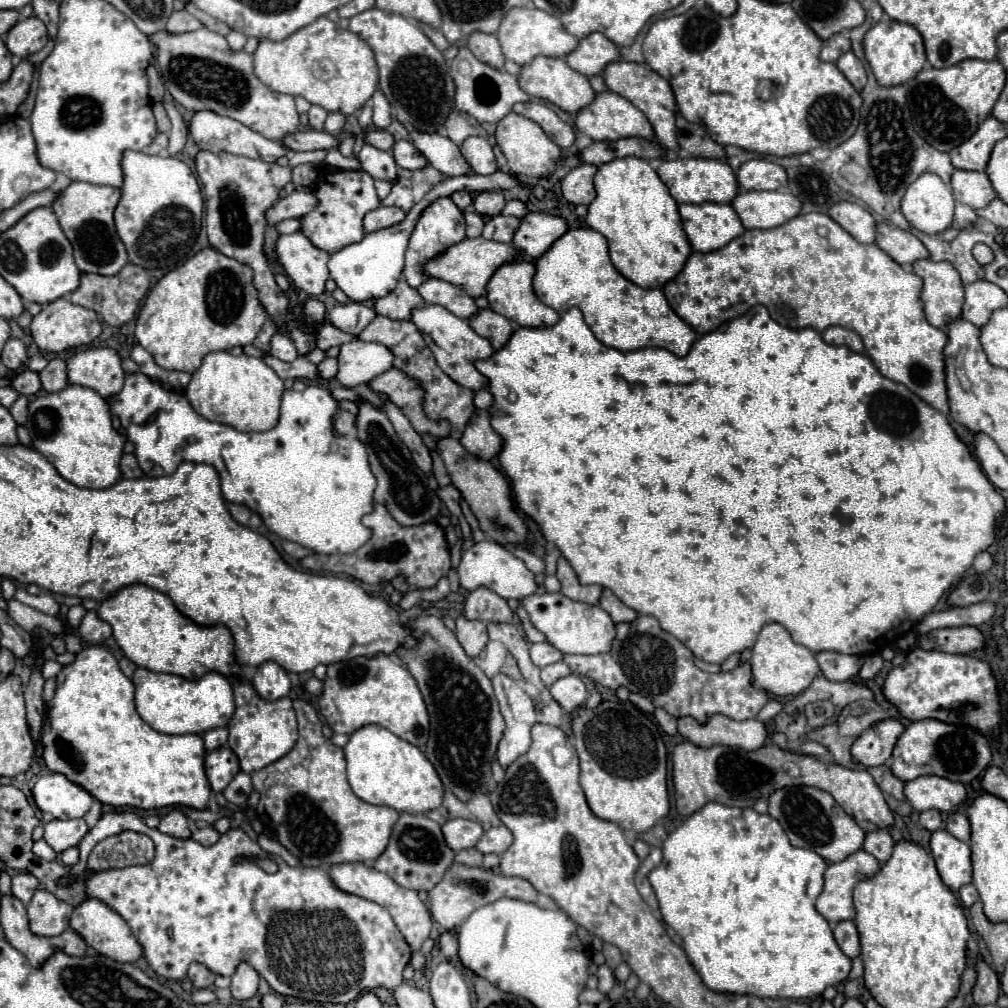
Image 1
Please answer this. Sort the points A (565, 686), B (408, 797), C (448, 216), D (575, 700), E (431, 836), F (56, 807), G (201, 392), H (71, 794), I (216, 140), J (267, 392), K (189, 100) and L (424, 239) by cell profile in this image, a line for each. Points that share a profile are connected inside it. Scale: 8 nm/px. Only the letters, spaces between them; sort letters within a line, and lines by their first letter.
A D
B
C L
E
F H
G J
I
K

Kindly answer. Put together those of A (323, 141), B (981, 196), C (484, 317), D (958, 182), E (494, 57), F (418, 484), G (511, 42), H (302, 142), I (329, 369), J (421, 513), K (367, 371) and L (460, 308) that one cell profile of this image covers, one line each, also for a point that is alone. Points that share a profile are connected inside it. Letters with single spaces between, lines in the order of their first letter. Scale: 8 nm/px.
A H
B D
C
E
F J
G
I
K
L

